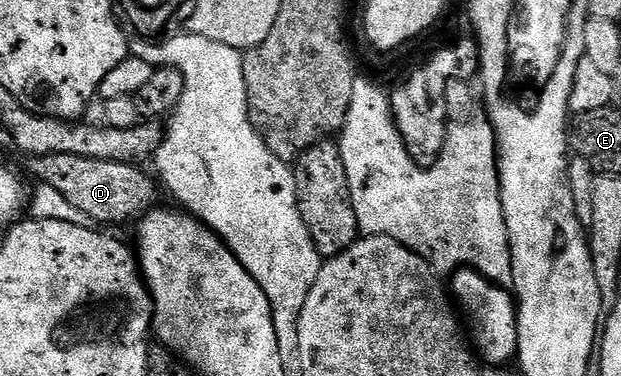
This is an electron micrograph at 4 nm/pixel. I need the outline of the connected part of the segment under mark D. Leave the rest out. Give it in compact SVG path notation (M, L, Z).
M70 153L36 155L33 160L32 175L36 181L54 185L54 189L58 189L58 193L62 193L70 205L94 217L97 225L124 223L127 219L139 220L157 202L157 180L135 163L98 161L94 157L78 157Z

